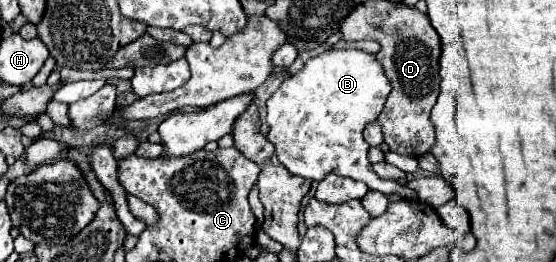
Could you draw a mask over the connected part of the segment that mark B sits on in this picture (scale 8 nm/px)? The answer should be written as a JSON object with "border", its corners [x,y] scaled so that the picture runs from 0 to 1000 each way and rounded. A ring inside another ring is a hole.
{"border":[[[586,191],[558,221],[540,275],[514,298],[482,374],[482,534],[496,557],[504,618],[532,672],[572,695],[590,656],[601,656],[608,672],[651,687],[669,725],[716,740],[723,763],[748,771],[752,740],[737,710],[683,687],[669,656],[662,611],[665,557],[651,527],[655,481],[680,450],[701,344],[705,328],[673,206],[651,191]]]}

